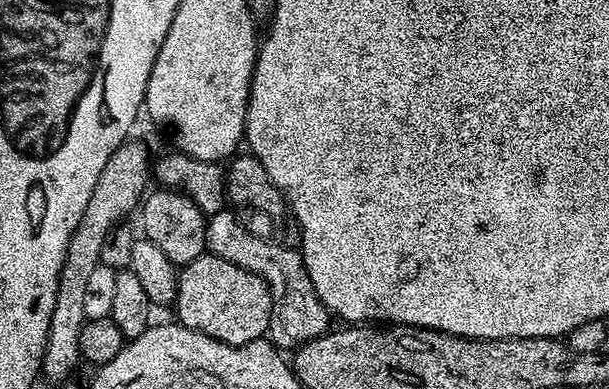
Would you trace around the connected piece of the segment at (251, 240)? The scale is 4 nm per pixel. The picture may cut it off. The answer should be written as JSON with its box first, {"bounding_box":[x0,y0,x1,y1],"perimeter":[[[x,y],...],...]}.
{"bounding_box":[206,210,332,350],"perimeter":[[[223,210],[207,219],[206,247],[209,255],[219,256],[244,270],[256,273],[257,276],[263,276],[269,284],[272,293],[272,314],[270,315],[270,331],[268,333],[270,343],[279,350],[293,350],[299,344],[306,344],[309,340],[315,340],[321,336],[331,327],[332,317],[320,302],[320,298],[308,278],[308,270],[302,261],[301,251],[297,247],[285,248],[282,244],[273,244],[272,241],[265,240],[264,237],[257,236],[254,232],[249,232],[233,214],[235,215],[233,211]]]}

